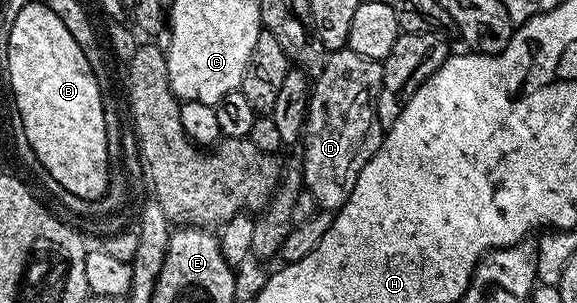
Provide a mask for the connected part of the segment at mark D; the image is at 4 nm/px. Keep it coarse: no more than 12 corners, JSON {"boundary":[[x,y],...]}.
{"boundary":[[332,50],[312,82],[303,185],[337,211],[381,146],[382,62]]}

